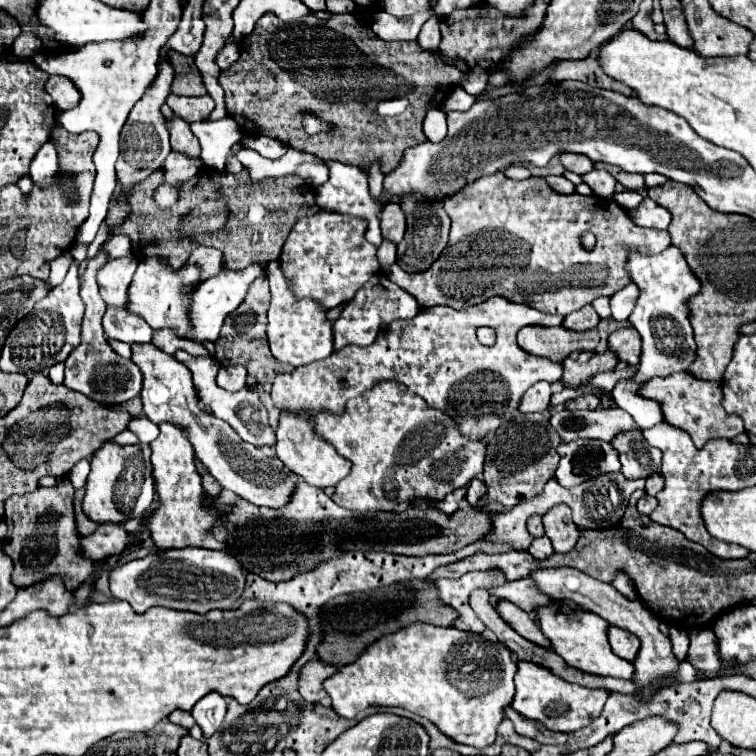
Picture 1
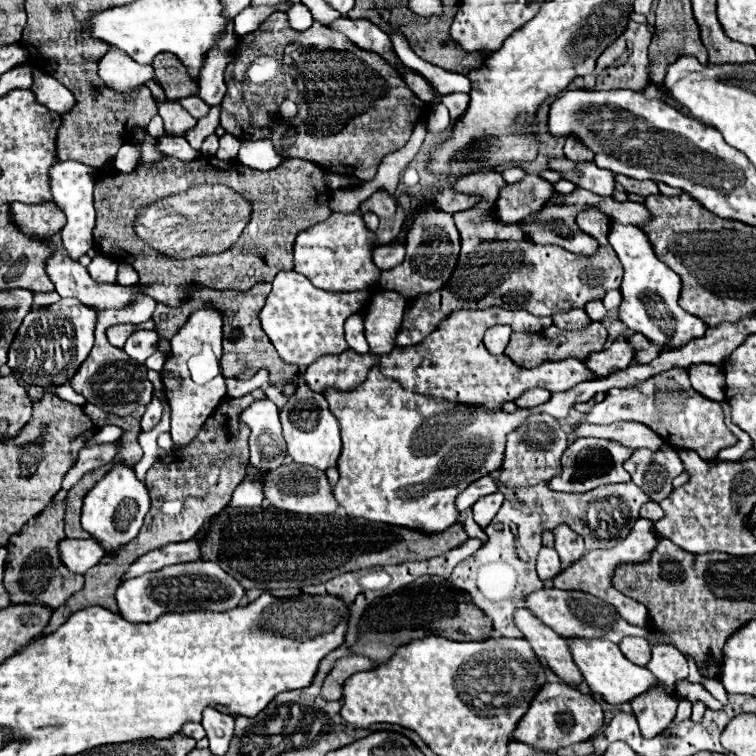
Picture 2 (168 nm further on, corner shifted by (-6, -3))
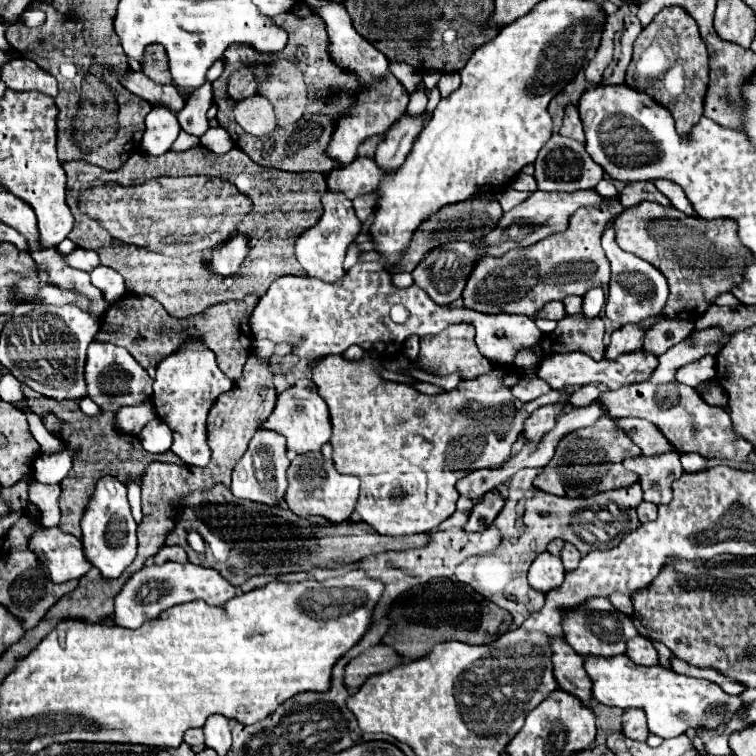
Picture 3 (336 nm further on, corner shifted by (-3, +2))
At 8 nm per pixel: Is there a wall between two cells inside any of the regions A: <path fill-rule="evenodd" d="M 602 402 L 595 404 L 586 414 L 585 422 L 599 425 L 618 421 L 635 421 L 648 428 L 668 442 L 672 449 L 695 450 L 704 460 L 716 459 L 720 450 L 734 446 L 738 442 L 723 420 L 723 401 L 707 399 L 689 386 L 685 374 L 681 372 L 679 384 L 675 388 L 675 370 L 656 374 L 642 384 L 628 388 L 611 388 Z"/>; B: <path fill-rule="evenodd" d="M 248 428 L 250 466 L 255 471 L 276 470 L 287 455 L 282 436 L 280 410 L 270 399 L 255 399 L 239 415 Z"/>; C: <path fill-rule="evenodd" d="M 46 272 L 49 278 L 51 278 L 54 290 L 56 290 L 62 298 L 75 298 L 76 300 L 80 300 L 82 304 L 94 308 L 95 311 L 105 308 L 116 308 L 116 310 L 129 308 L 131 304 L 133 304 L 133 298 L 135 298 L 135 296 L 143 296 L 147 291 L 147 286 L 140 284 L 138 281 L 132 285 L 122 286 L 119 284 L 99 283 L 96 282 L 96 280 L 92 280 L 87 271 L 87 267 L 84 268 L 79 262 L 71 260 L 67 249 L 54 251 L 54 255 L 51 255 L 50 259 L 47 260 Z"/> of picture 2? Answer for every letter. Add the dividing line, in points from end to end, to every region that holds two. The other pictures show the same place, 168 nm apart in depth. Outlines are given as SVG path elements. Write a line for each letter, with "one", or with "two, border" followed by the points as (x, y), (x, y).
A: one
B: one
C: one

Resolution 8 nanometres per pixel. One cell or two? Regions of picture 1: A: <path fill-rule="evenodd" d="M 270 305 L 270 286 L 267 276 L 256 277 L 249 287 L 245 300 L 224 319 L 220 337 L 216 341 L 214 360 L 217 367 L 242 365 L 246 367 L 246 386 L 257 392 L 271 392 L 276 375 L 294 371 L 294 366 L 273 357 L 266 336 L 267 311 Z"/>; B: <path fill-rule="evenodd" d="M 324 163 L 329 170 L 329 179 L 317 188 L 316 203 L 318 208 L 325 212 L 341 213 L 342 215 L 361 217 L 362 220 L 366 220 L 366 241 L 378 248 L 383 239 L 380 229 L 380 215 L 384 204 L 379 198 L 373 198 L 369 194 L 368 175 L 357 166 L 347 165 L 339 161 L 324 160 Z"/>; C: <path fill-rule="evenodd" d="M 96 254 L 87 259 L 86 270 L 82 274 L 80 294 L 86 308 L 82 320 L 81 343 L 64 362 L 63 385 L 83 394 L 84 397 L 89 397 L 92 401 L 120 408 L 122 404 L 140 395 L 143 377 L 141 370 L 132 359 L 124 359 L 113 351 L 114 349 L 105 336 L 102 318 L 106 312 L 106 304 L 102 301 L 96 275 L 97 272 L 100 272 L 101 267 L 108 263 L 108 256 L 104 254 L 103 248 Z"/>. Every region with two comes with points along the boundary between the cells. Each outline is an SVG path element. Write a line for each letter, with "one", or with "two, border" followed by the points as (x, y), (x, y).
A: one
B: one
C: one

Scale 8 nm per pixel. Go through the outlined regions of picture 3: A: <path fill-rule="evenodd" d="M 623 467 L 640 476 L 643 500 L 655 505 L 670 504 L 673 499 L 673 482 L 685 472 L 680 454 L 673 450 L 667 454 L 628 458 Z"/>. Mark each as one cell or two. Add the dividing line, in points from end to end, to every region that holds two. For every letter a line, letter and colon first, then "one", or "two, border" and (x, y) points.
A: one

